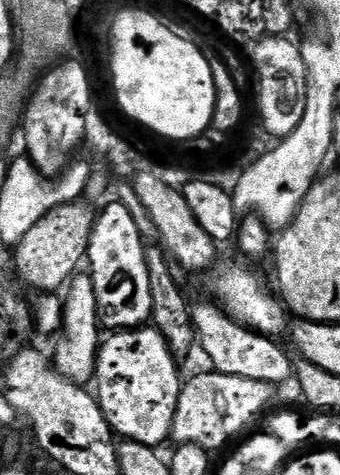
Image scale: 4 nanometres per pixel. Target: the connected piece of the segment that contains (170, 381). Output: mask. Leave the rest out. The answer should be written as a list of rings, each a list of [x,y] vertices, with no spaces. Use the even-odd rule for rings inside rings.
[[[145,326],[143,328],[129,328],[116,330],[112,336],[103,341],[96,358],[96,374],[94,377],[94,395],[100,401],[100,409],[113,433],[124,440],[138,441],[154,449],[159,449],[160,444],[169,443],[174,426],[174,414],[178,406],[178,398],[182,387],[182,375],[176,369],[177,357],[172,354],[172,347],[159,328]]]

